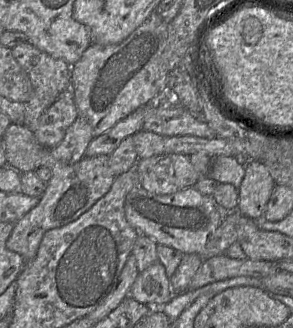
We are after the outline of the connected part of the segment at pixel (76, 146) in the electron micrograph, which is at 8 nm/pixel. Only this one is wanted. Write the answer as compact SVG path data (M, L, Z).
M78 116L67 129L60 144L51 150L52 154L64 164L74 164L85 156L93 138L92 127L87 119Z

